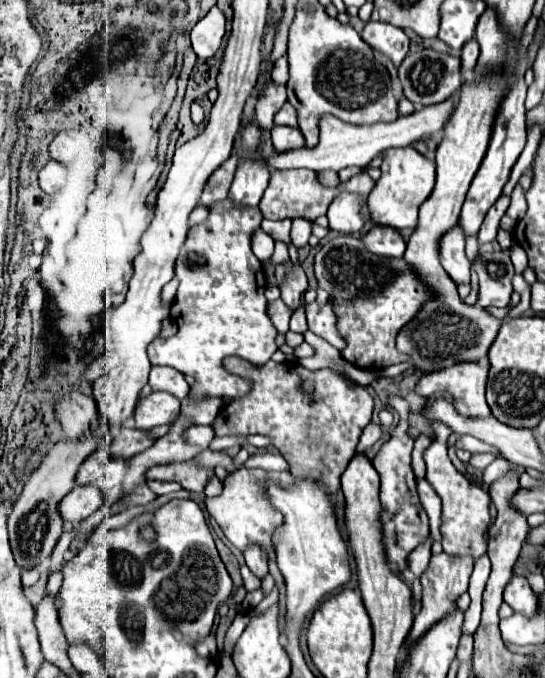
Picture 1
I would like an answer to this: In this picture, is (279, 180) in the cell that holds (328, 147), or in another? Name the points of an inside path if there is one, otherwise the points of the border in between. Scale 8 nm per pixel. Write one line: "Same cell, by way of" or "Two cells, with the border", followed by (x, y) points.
Two cells, with the border (271, 172), (299, 168), (306, 168), (319, 172)

